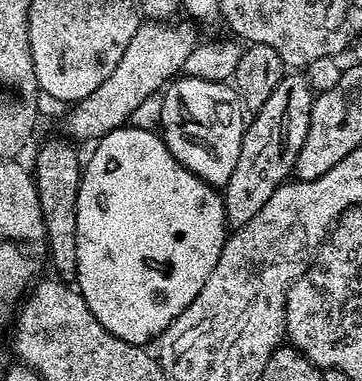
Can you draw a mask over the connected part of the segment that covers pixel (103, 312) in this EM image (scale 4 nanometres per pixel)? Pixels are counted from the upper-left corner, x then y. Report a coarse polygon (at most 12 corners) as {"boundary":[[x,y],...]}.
{"boundary":[[153,130],[96,143],[76,289],[119,340],[188,310],[224,197]]}

